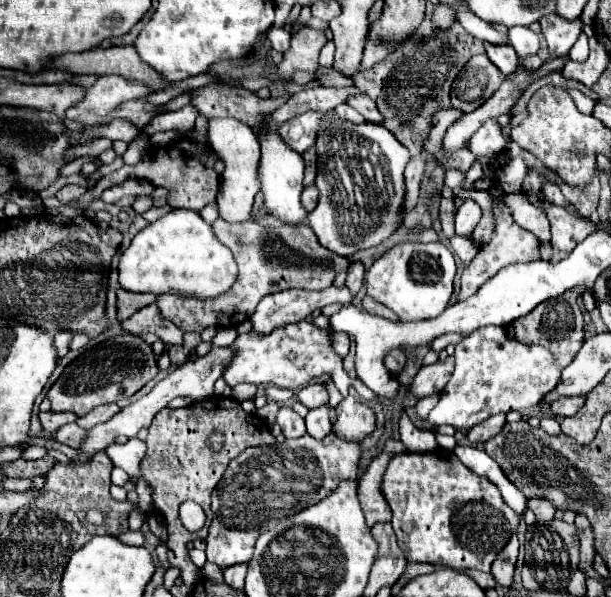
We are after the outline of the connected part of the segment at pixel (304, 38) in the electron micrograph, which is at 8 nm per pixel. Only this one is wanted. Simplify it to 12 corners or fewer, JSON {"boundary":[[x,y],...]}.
{"boundary":[[302,28],[280,62],[282,74],[312,72],[326,34]]}

